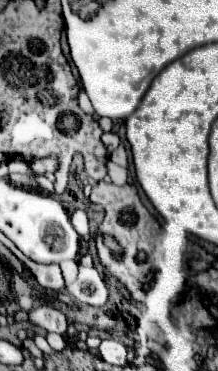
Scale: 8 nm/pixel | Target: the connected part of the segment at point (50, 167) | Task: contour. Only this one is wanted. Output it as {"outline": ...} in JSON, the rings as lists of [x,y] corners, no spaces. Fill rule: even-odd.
{"outline":[[[54,157],[34,159],[32,161],[32,169],[34,169],[36,173],[46,173],[46,171],[52,171],[52,173],[54,173],[56,161],[54,161]]]}

